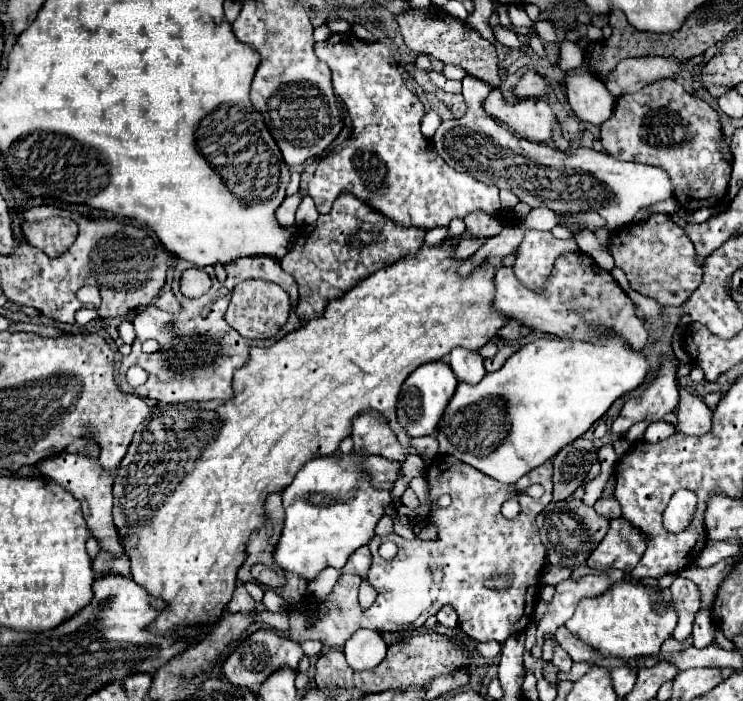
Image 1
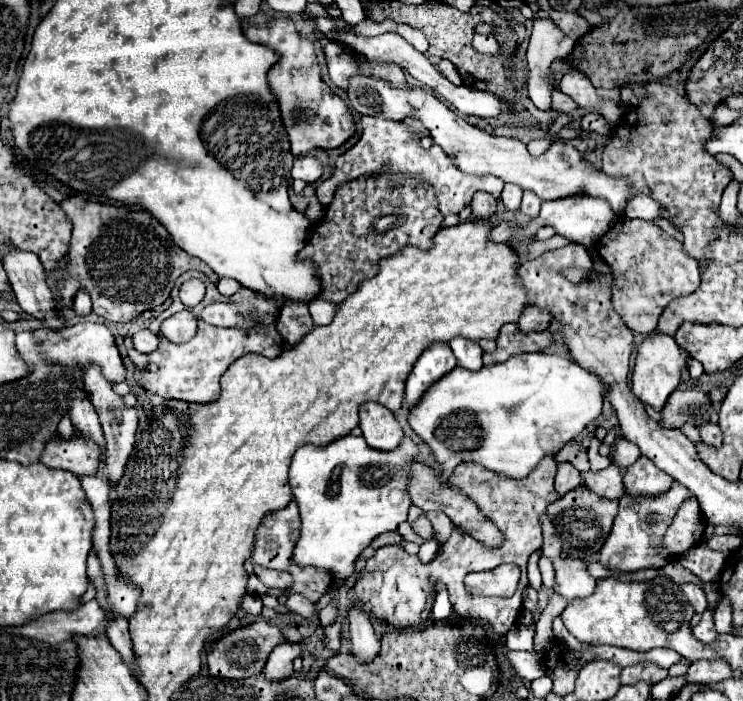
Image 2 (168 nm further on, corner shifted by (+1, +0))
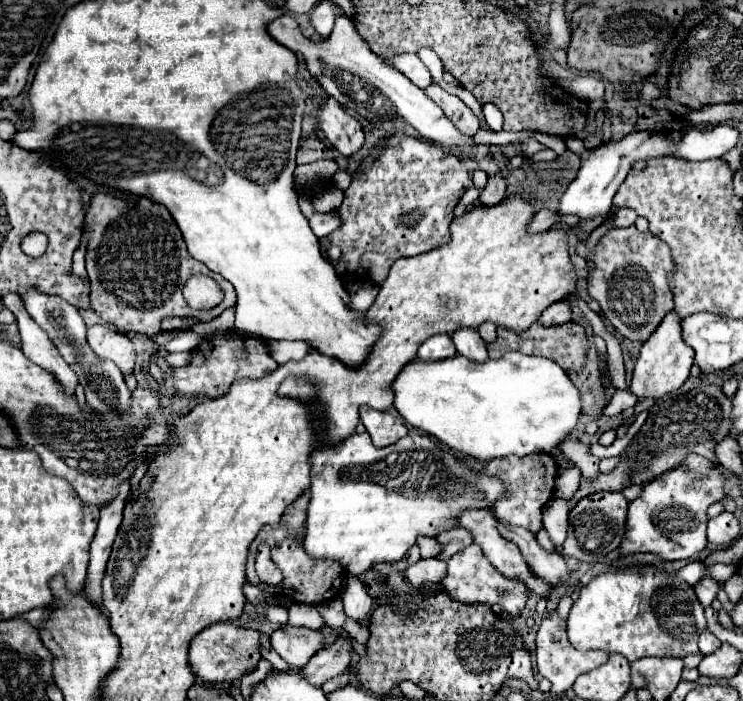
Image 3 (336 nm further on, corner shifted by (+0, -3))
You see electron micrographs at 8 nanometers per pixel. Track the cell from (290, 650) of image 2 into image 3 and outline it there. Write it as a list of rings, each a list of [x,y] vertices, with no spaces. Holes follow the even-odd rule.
[[[285,625],[271,635],[273,649],[295,669],[307,665],[307,661],[325,645],[323,631],[313,631],[307,627]]]

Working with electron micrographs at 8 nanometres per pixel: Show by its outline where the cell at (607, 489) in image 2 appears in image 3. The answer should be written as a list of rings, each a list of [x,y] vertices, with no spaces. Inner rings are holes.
[[[565,437],[561,443],[559,443],[559,449],[561,453],[581,469],[581,473],[591,479],[599,473],[599,459],[589,451],[589,447],[581,441],[575,441],[571,437]]]

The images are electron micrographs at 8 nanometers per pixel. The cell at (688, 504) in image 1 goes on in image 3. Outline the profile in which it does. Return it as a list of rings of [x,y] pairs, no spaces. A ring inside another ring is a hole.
[[[715,465],[715,469],[707,477],[691,477],[691,473],[683,473],[683,469],[673,469],[653,479],[649,485],[643,487],[641,497],[629,505],[627,533],[621,543],[621,555],[657,553],[667,561],[675,561],[675,559],[689,559],[691,555],[703,551],[707,547],[707,523],[709,523],[707,509],[711,503],[721,501],[723,493],[725,493],[725,473],[719,469],[719,465]]]

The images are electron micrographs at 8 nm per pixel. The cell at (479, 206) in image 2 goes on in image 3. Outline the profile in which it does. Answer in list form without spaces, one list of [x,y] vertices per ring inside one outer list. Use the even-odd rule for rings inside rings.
[[[501,173],[497,175],[491,175],[481,197],[479,197],[479,203],[481,205],[497,205],[499,201],[505,199],[505,191],[507,191],[507,181]]]

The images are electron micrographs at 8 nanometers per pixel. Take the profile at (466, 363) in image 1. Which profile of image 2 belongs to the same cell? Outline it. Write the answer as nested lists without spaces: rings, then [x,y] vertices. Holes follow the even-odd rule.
[[[454,338],[454,342],[450,342],[450,348],[458,360],[458,366],[472,372],[478,372],[482,368],[482,350],[478,342],[466,338]]]

